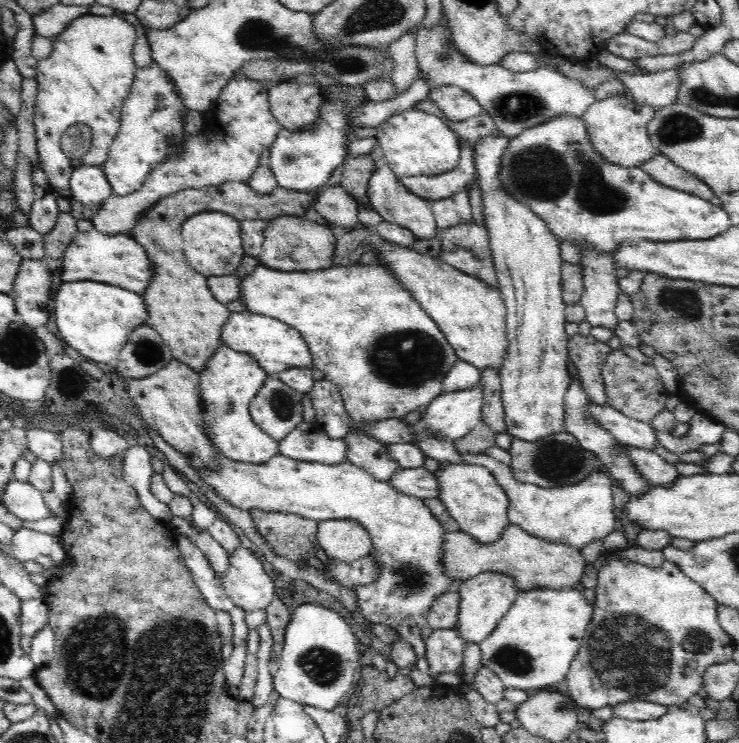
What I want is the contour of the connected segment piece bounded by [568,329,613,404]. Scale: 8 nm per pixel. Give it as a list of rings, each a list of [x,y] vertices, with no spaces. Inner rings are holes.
[[[574,329],[569,333],[568,350],[570,364],[578,370],[579,382],[589,400],[605,404],[602,367],[613,349],[591,334],[584,336]]]

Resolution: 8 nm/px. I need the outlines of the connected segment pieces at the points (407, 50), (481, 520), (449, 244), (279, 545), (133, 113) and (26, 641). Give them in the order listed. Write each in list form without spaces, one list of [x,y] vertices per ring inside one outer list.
[[[419,28],[410,29],[400,36],[388,47],[394,57],[394,72],[390,79],[393,80],[398,94],[408,88],[414,79],[419,75],[416,60],[416,32]]]
[[[443,463],[433,472],[439,486],[437,499],[446,507],[450,516],[477,541],[489,543],[500,538],[505,526],[510,525],[507,517],[508,497],[497,480],[483,466]]]
[[[466,222],[442,231],[440,238],[442,262],[480,279],[492,289],[499,289],[489,229],[485,225]]]
[[[250,510],[250,513],[259,531],[278,554],[297,562],[300,554],[315,556],[313,548],[319,521],[263,510]]]
[[[155,62],[151,67],[136,70],[132,94],[122,108],[119,133],[112,142],[108,161],[102,166],[102,173],[106,174],[113,196],[128,196],[142,188],[150,170],[156,168],[168,154],[170,145],[166,142],[166,135],[172,134],[176,138],[184,136],[181,112],[186,109],[180,104],[172,81]]]
[[[44,598],[23,602],[19,621],[21,624],[21,646],[29,654],[34,636],[49,626],[48,603]]]

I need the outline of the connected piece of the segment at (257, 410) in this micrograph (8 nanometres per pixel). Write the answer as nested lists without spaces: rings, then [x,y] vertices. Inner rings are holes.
[[[276,375],[268,376],[250,402],[249,411],[265,434],[278,442],[303,421],[302,395]]]

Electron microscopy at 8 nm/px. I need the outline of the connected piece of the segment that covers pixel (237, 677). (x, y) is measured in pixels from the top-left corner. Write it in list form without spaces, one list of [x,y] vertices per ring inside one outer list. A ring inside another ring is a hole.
[[[234,607],[229,615],[233,626],[233,650],[224,664],[225,680],[230,688],[238,688],[244,674],[244,665],[248,654],[247,636],[249,629],[245,623],[245,614],[241,608]]]

